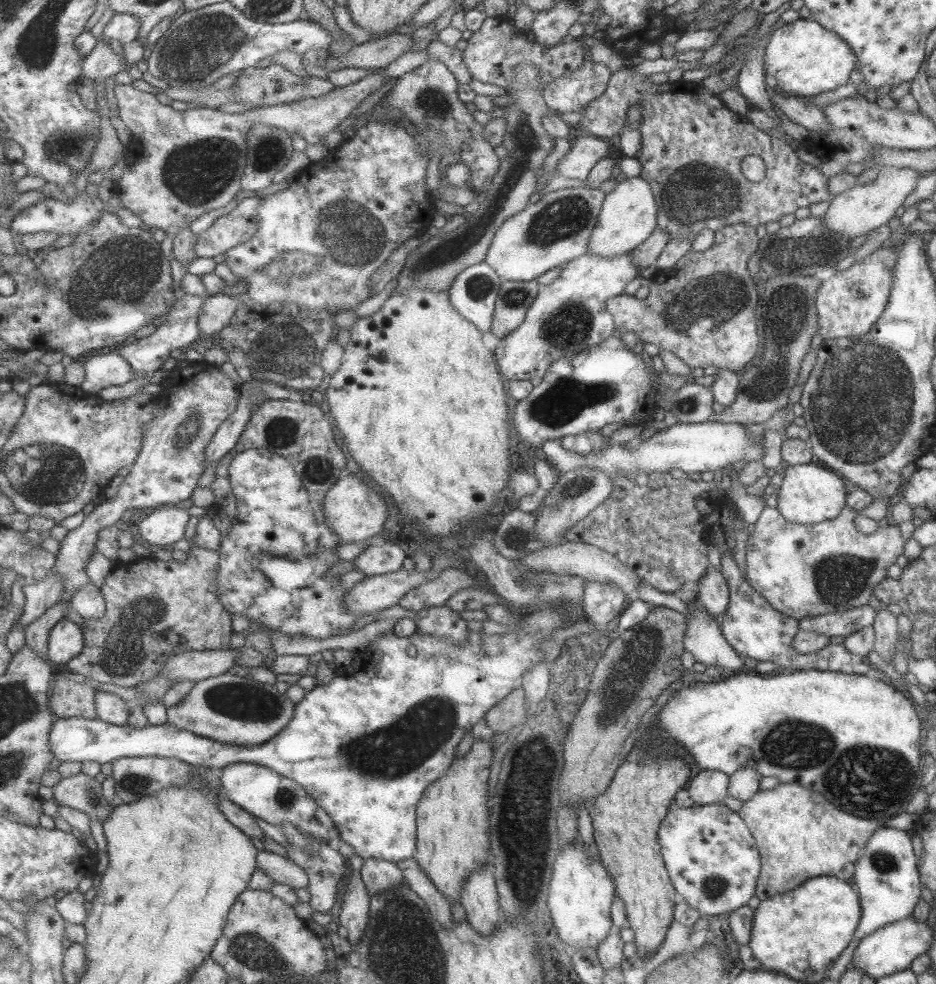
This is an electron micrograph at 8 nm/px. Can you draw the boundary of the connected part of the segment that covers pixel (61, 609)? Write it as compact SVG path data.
M60 601L53 608L49 609L39 620L36 620L33 624L30 624L25 628L25 641L26 646L33 649L35 653L39 653L44 658L50 658L47 654L49 651L49 641L54 626L60 621L66 618L66 614L69 610L72 610L71 603Z

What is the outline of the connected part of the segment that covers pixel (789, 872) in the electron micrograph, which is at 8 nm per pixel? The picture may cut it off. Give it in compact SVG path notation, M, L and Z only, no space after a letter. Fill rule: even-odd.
M778 783L774 788L757 791L749 800L743 801L736 813L752 834L761 860L754 892L759 900L783 890L791 890L807 878L835 874L847 862L854 863L858 859L857 853L864 848L869 836L877 828L875 822L849 816L839 808L833 808L833 804L829 804L821 794L795 783Z

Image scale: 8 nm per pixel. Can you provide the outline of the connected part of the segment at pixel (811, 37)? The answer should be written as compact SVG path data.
M811 18L798 19L775 28L769 36L763 57L764 74L769 74L776 80L773 87L775 91L806 98L847 83L855 61L855 55L847 43L833 32L825 31Z

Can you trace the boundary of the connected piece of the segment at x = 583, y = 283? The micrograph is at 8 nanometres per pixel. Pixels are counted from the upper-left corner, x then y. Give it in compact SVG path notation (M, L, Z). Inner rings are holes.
M585 252L565 263L557 278L548 285L539 286L538 295L520 326L502 338L493 350L500 372L509 381L543 379L556 360L576 355L576 352L611 337L616 326L606 312L606 300L623 293L625 285L639 277L642 270L632 264L630 252L613 258L601 258Z

